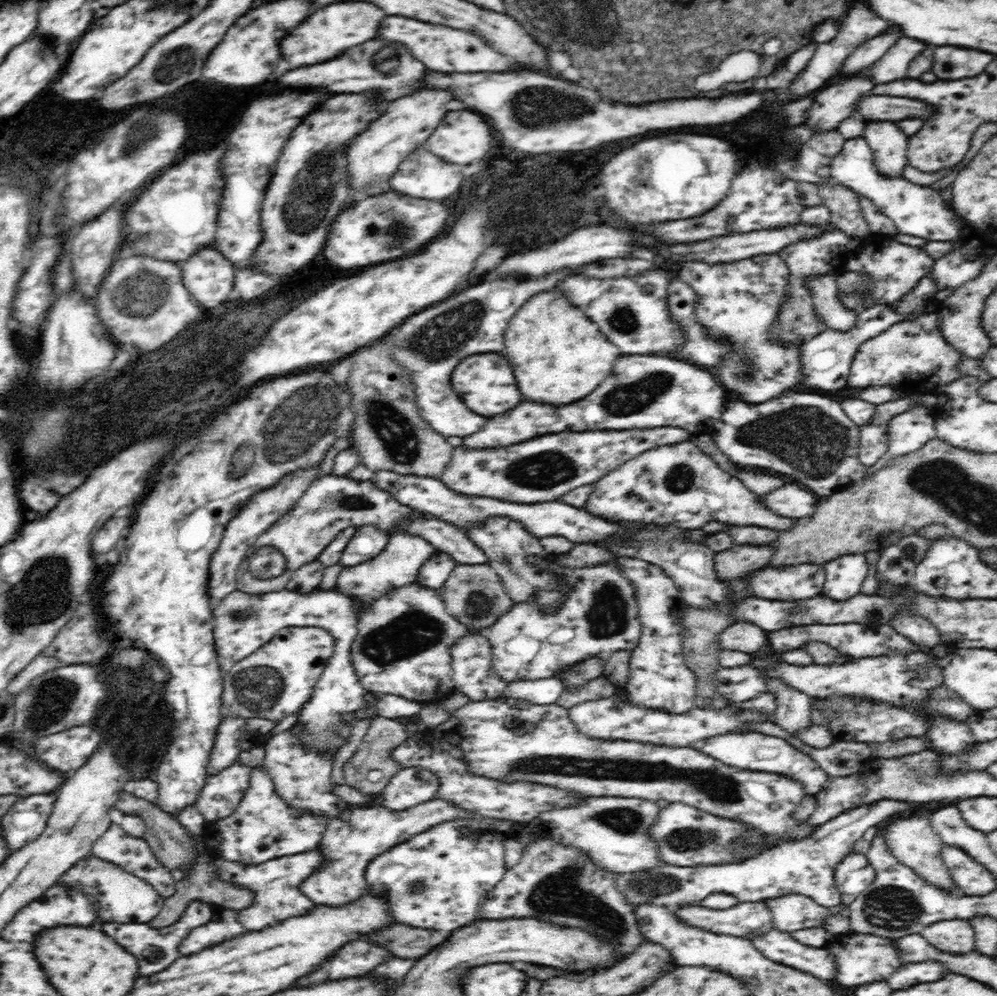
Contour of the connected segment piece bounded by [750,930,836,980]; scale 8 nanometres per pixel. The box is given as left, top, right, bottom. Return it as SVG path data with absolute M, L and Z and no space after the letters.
M768 930L756 938L750 938L750 941L772 962L814 974L820 980L834 978L836 974L834 956L830 956L828 950L805 946L790 938L786 932Z

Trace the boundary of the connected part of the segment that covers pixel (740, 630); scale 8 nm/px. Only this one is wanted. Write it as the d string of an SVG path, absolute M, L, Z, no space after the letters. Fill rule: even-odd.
M750 622L731 624L717 636L717 645L721 650L736 650L749 655L767 650L768 641L766 632Z

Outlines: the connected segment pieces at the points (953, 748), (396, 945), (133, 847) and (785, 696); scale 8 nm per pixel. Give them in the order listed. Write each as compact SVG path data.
M938 713L929 720L925 737L930 741L931 746L934 746L932 749L950 748L950 754L960 754L964 750L970 750L970 746L976 744L969 726L964 722L942 717Z
M394 924L392 928L384 928L378 934L370 936L368 942L378 942L386 946L398 958L422 958L434 946L440 946L446 938L448 936L438 934L436 930L422 930Z
M112 823L108 827L108 830L92 845L91 854L103 861L114 863L126 872L150 883L150 886L153 886L164 899L170 898L176 892L176 881L172 879L171 870L158 862L158 857L153 855L146 838L134 838L126 834L119 824Z
M768 676L766 693L770 692L776 699L776 710L772 721L788 734L796 737L798 730L813 725L810 716L811 697L784 683L780 678Z

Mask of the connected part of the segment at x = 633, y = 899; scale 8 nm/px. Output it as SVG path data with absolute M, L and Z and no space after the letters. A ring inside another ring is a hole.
M889 798L876 800L870 804L860 804L858 808L846 810L840 816L816 827L807 837L784 841L751 859L721 865L688 867L662 863L636 873L616 873L615 886L632 907L658 904L658 907L672 910L687 905L699 905L710 894L723 892L735 896L738 903L766 902L768 899L780 898L787 894L803 894L820 907L830 908L841 904L841 895L838 894L839 890L835 885L834 870L842 862L842 858L852 852L854 842L860 840L870 826L876 826L898 812L916 810L918 806L920 804Z

